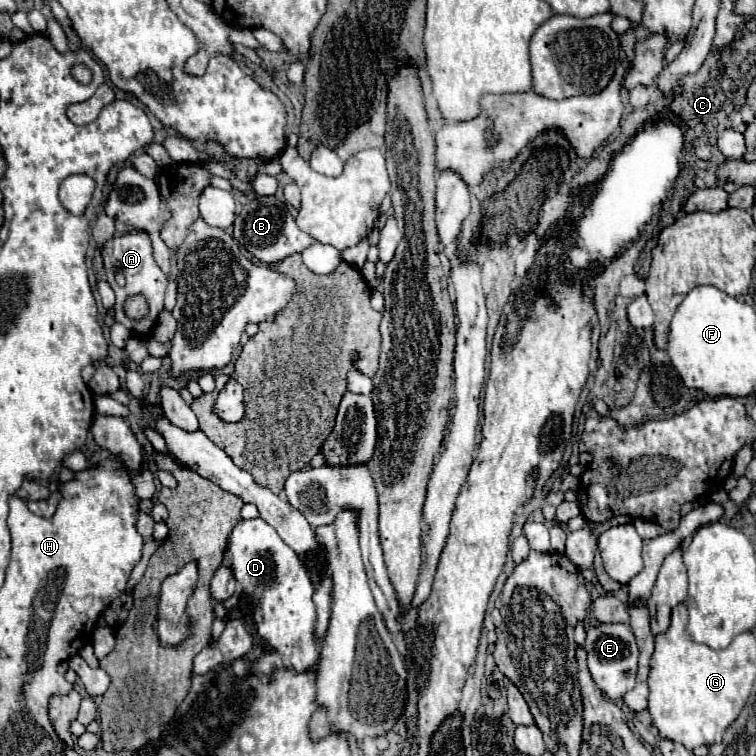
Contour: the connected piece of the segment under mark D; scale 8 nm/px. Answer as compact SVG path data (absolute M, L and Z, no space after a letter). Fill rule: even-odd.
M262 518L238 522L238 526L230 532L226 552L230 556L228 564L236 582L240 584L244 596L254 604L256 632L268 644L268 650L252 662L252 672L262 676L268 668L268 660L280 662L280 656L288 656L288 664L298 672L316 666L320 650L314 640L314 586L296 552L282 542L278 532Z

